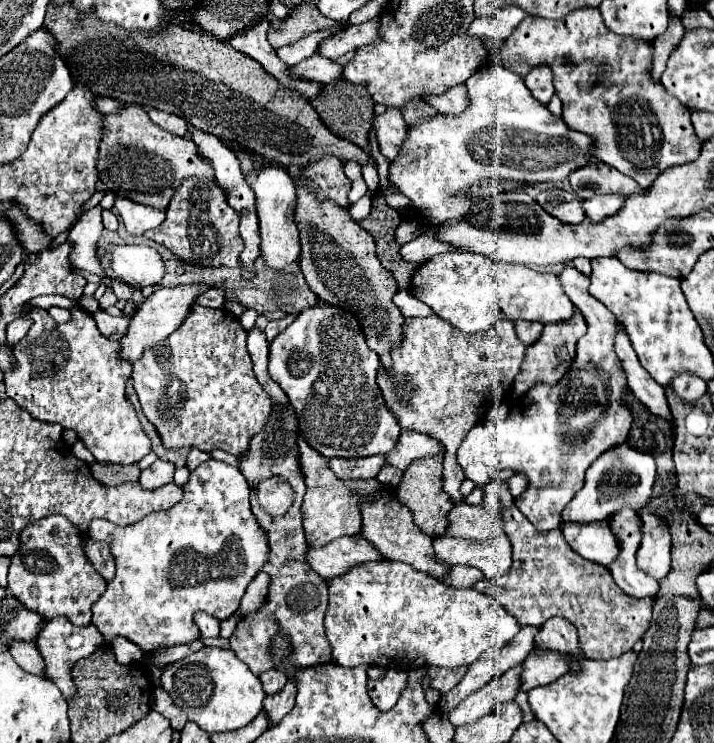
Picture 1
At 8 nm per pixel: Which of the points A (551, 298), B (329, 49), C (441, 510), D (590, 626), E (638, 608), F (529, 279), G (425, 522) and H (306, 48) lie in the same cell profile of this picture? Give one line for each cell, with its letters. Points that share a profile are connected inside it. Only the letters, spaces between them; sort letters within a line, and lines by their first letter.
A F
B
C G
D E
H

